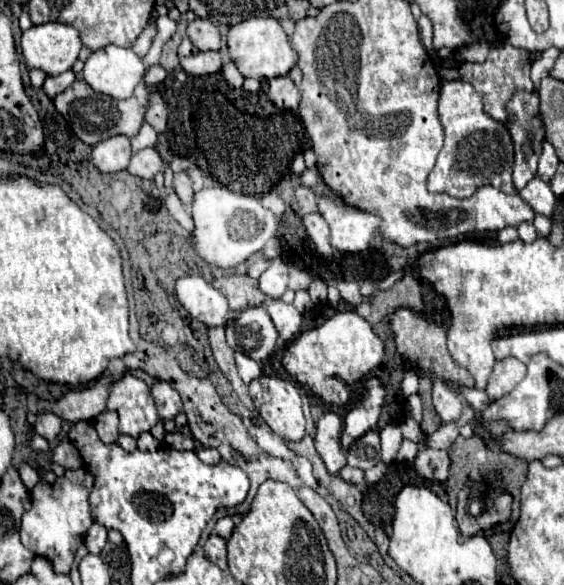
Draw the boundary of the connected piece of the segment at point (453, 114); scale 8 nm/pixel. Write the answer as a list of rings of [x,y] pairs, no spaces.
[[[453,80],[441,86],[439,120],[445,130],[445,144],[437,156],[435,168],[429,172],[429,192],[445,192],[449,196],[467,198],[473,196],[481,186],[489,184],[505,194],[517,192],[511,182],[513,142],[509,130],[483,112],[483,100],[471,84]]]

